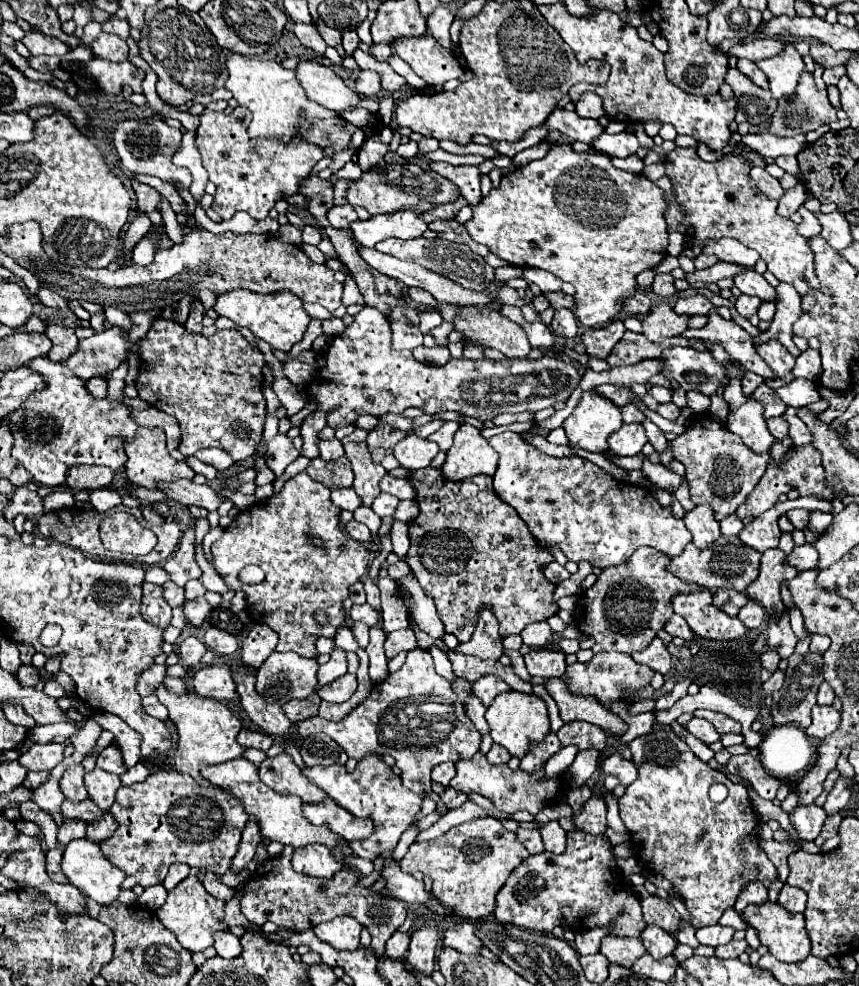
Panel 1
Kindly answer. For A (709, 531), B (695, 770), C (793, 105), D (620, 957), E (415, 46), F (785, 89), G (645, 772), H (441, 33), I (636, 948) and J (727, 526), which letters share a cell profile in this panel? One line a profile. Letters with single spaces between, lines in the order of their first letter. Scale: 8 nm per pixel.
A
B G
C
D I
E
F
H
J

